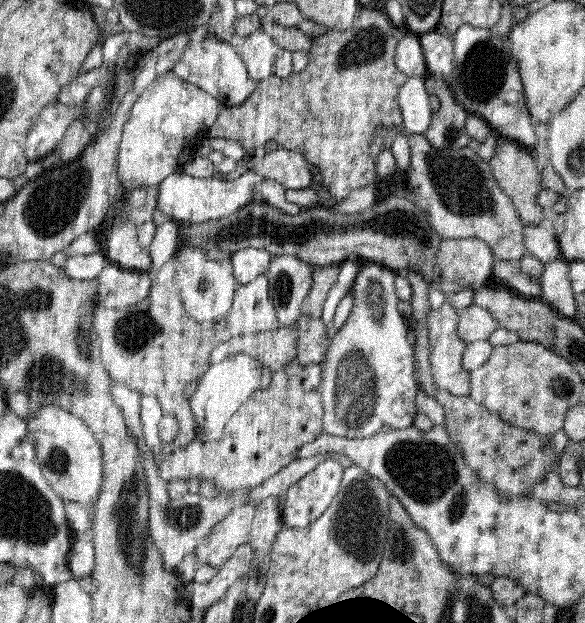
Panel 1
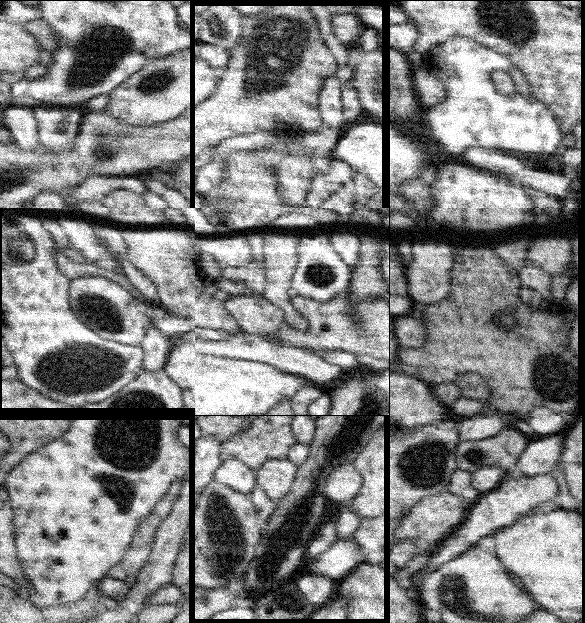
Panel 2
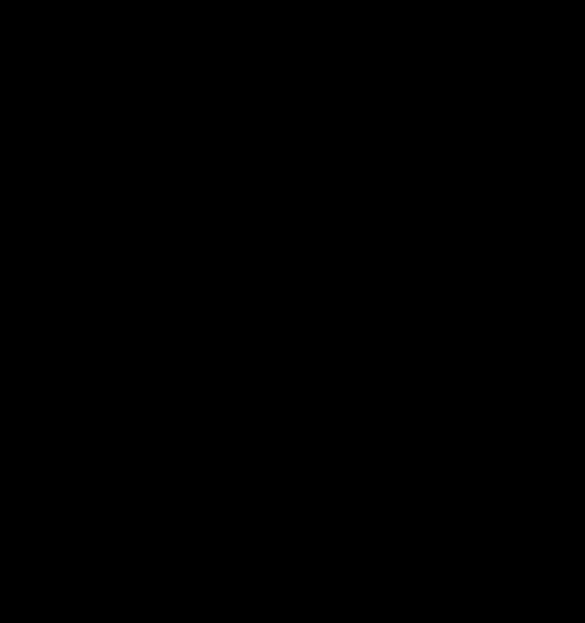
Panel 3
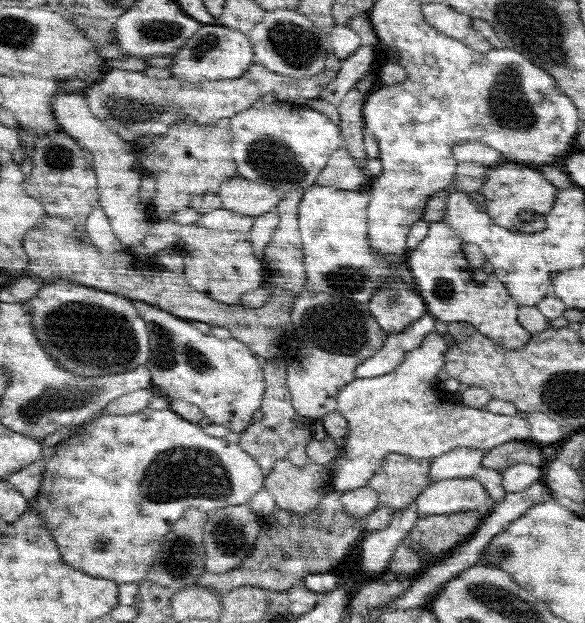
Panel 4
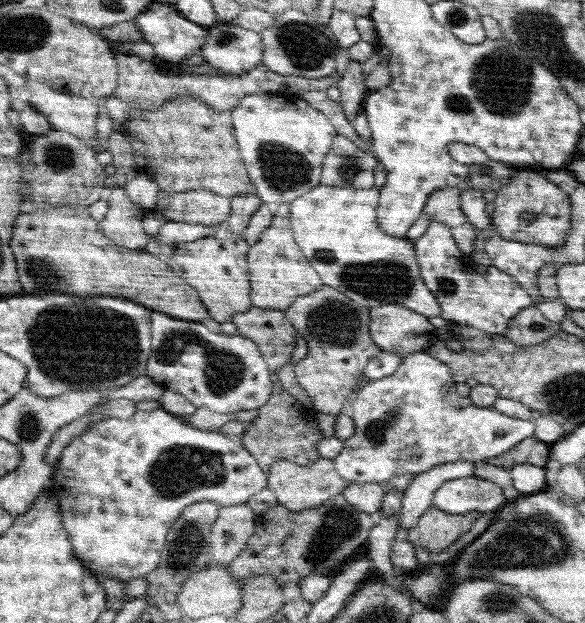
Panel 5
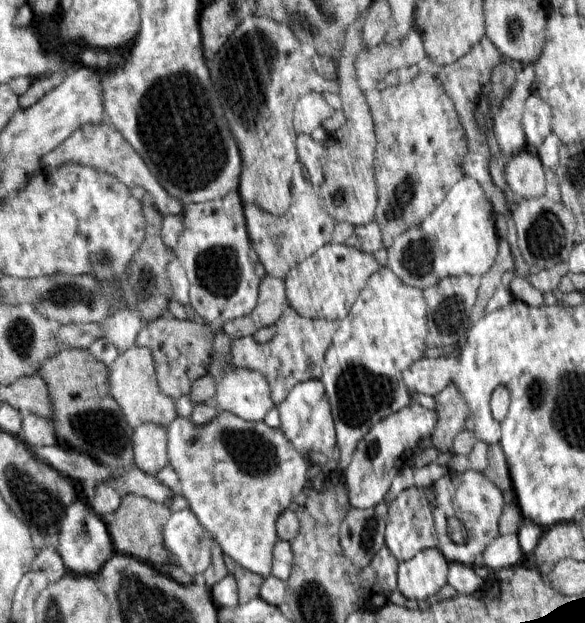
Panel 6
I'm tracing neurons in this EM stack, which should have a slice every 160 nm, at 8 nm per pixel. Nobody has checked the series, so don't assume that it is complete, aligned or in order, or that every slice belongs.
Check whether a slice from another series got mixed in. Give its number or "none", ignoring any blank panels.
none

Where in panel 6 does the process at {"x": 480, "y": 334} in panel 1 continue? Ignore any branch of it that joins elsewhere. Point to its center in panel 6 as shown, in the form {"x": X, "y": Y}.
{"x": 132, "y": 382}

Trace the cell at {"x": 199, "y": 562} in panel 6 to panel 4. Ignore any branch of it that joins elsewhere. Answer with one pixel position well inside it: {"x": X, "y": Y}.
{"x": 443, "y": 497}

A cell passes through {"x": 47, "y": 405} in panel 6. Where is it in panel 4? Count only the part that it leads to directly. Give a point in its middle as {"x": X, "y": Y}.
{"x": 245, "y": 605}

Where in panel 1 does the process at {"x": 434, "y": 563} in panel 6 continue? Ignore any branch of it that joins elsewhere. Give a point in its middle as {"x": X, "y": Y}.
{"x": 259, "y": 51}

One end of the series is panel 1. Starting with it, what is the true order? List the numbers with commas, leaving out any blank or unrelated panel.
1, 2, 4, 5, 6

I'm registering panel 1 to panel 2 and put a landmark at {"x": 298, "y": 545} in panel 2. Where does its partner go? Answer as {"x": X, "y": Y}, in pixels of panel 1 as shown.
{"x": 539, "y": 302}

